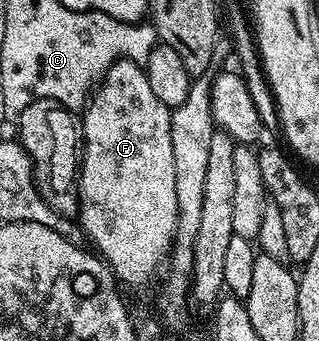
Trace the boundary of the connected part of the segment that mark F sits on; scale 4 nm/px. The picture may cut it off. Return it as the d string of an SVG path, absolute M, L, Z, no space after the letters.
M116 60L94 87L83 109L85 117L82 115L79 120L83 141L79 149L79 171L75 176L79 227L84 239L97 247L96 255L105 262L110 273L129 288L141 288L153 279L156 281L173 251L177 203L170 111L155 98L144 67L138 61Z

